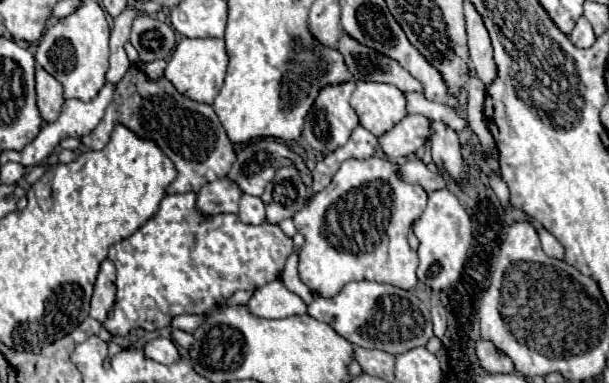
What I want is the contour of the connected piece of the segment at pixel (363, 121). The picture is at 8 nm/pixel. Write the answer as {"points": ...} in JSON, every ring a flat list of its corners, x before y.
{"points":[[358,81,356,91,350,97,350,105,360,117,360,125,376,137,382,137,390,127,406,117,404,93,386,83]]}

